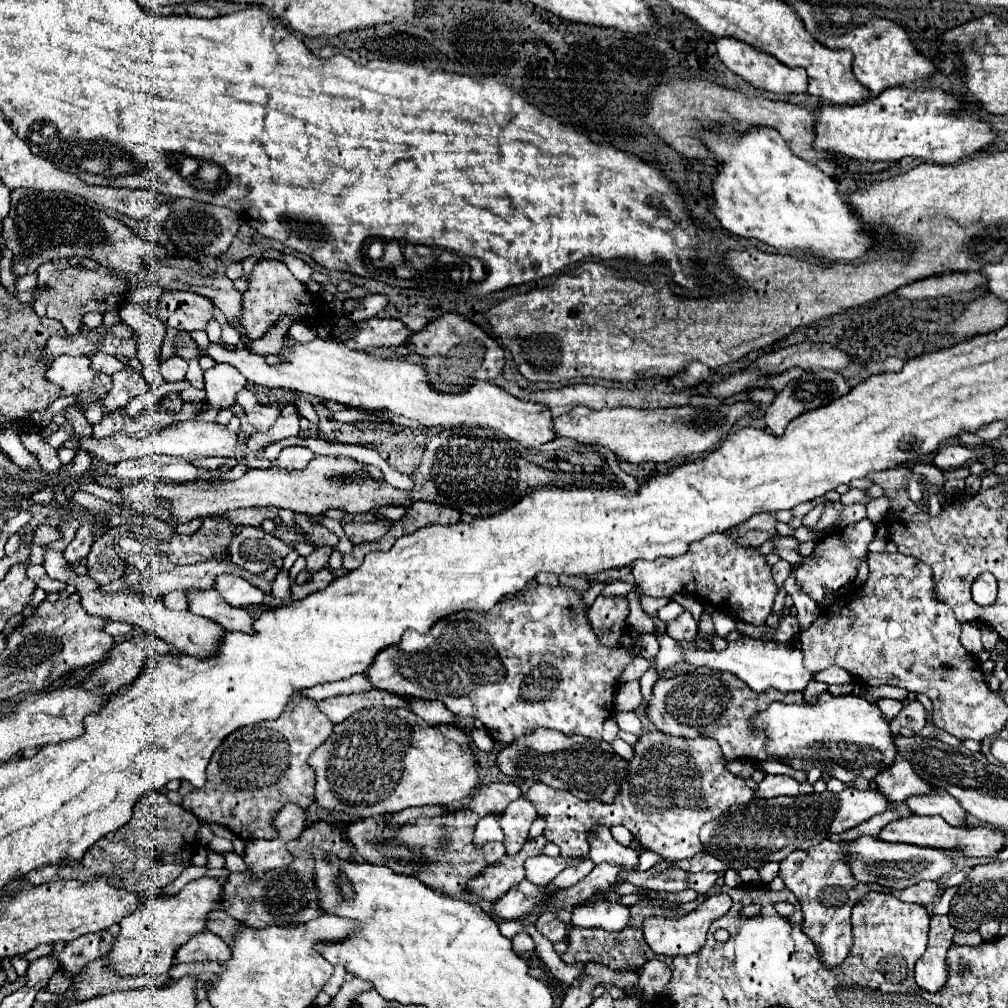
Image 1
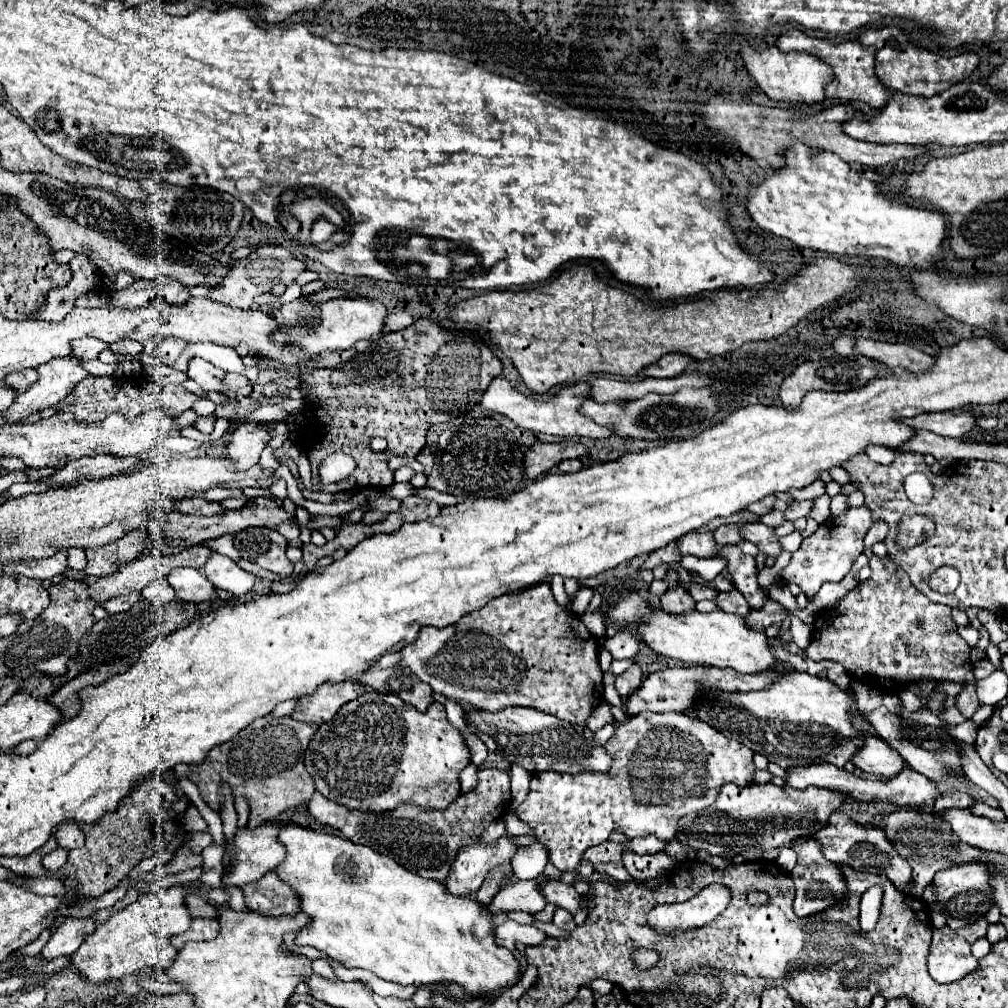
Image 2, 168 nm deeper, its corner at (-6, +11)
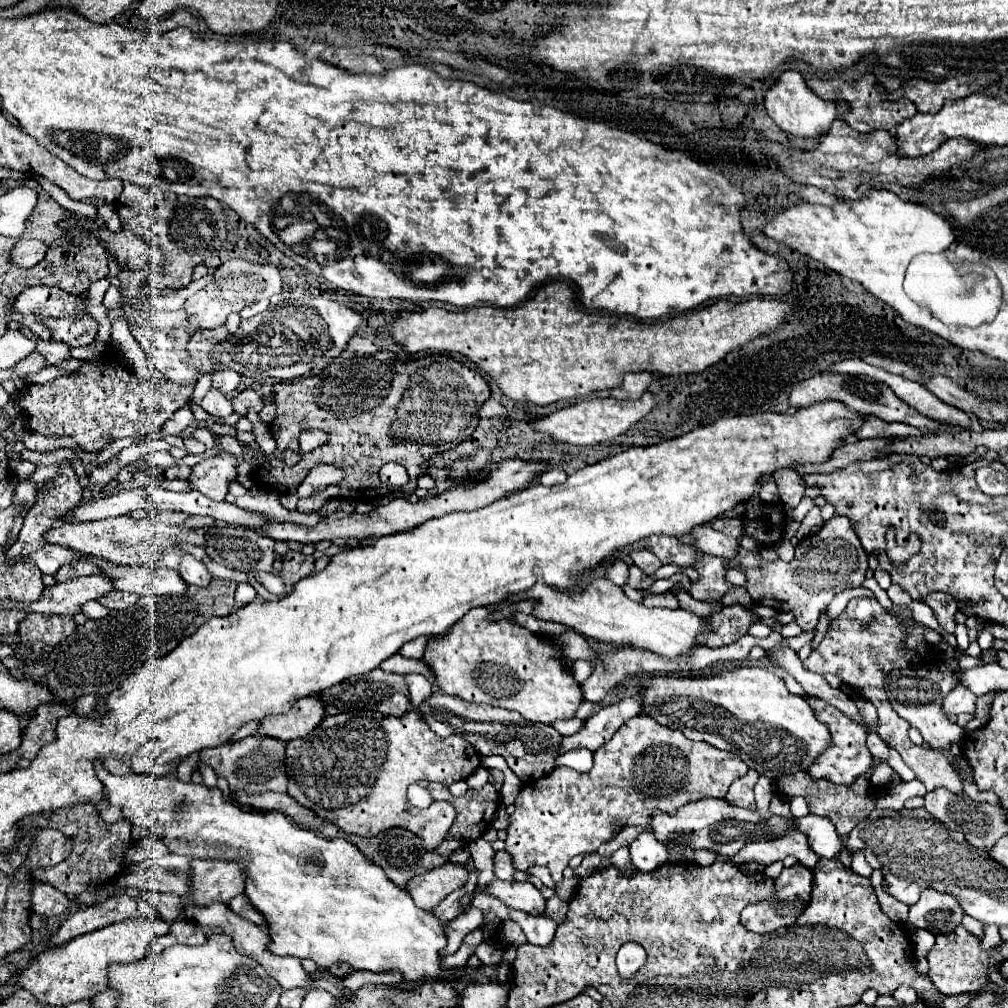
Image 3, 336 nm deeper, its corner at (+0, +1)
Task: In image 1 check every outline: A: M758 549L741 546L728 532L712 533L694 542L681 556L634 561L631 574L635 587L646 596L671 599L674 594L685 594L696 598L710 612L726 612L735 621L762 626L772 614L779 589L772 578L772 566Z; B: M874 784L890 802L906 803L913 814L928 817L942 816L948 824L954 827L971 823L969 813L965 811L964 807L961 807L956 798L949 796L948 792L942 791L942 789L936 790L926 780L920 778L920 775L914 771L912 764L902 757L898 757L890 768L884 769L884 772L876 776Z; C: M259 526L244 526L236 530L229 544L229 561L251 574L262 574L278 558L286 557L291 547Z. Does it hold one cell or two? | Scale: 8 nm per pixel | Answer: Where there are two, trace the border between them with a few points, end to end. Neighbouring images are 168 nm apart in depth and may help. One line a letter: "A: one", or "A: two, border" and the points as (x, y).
A: one
B: two, border (936, 790), (924, 795), (912, 795), (904, 802)
C: one

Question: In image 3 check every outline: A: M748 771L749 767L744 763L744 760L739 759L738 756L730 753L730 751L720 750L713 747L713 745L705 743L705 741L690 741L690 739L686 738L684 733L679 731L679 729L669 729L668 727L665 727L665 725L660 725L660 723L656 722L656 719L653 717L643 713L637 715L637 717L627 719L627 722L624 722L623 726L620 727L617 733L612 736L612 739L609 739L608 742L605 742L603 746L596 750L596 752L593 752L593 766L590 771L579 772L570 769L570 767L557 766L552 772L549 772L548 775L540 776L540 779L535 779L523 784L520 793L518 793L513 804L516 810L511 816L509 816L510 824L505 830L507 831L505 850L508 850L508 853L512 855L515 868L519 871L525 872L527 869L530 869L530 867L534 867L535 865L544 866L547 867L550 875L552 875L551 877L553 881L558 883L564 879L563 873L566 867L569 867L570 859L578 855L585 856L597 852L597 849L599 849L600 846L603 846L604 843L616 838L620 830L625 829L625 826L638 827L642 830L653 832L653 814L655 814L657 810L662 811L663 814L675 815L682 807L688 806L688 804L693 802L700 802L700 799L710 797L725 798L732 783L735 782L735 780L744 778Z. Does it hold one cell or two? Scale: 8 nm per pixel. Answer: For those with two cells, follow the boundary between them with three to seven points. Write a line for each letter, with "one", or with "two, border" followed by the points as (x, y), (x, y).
A: one

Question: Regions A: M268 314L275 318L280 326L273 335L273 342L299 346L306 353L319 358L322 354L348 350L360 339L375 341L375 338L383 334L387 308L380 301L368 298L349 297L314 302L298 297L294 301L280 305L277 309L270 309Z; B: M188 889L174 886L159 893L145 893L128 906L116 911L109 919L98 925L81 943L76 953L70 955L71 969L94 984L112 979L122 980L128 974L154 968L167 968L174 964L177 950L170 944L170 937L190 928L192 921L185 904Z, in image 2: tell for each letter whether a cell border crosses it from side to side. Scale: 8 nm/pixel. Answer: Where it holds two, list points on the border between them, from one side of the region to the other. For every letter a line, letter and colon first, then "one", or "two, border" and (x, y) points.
A: one
B: one

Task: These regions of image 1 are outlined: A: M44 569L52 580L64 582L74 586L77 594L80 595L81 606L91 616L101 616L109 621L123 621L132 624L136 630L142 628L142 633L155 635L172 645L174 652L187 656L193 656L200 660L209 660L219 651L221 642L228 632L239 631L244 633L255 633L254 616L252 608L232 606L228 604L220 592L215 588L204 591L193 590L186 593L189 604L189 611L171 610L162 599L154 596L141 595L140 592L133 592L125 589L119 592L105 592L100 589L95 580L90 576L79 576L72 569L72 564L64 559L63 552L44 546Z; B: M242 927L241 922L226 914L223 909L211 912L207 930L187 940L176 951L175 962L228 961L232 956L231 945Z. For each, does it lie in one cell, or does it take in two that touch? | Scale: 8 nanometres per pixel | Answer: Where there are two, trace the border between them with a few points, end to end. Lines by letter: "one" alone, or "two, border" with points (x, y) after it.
A: two, border (189, 611), (213, 619), (228, 631)
B: two, border (207, 930), (209, 929), (216, 933), (230, 945)

